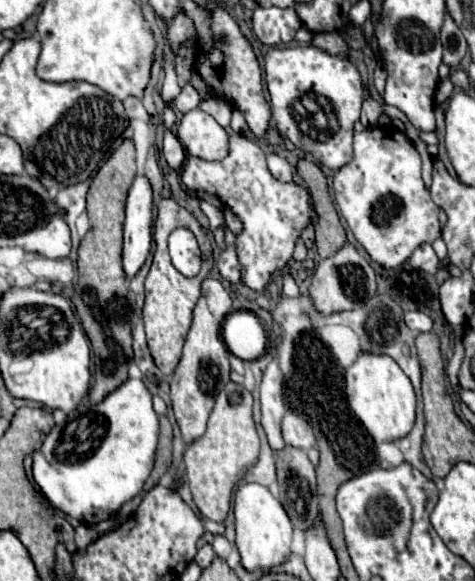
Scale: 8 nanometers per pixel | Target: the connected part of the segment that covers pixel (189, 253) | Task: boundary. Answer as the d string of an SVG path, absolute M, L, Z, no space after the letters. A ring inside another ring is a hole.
M176 229L170 239L170 257L172 265L186 277L194 277L200 269L200 249L194 235L188 229Z

